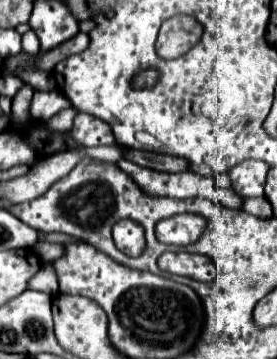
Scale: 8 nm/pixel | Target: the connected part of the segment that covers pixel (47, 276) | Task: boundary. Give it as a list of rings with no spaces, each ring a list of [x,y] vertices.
[[[43,264],[41,270],[31,278],[31,282],[27,282],[29,290],[39,290],[45,294],[57,294],[57,278],[55,278],[55,270],[51,264]]]

